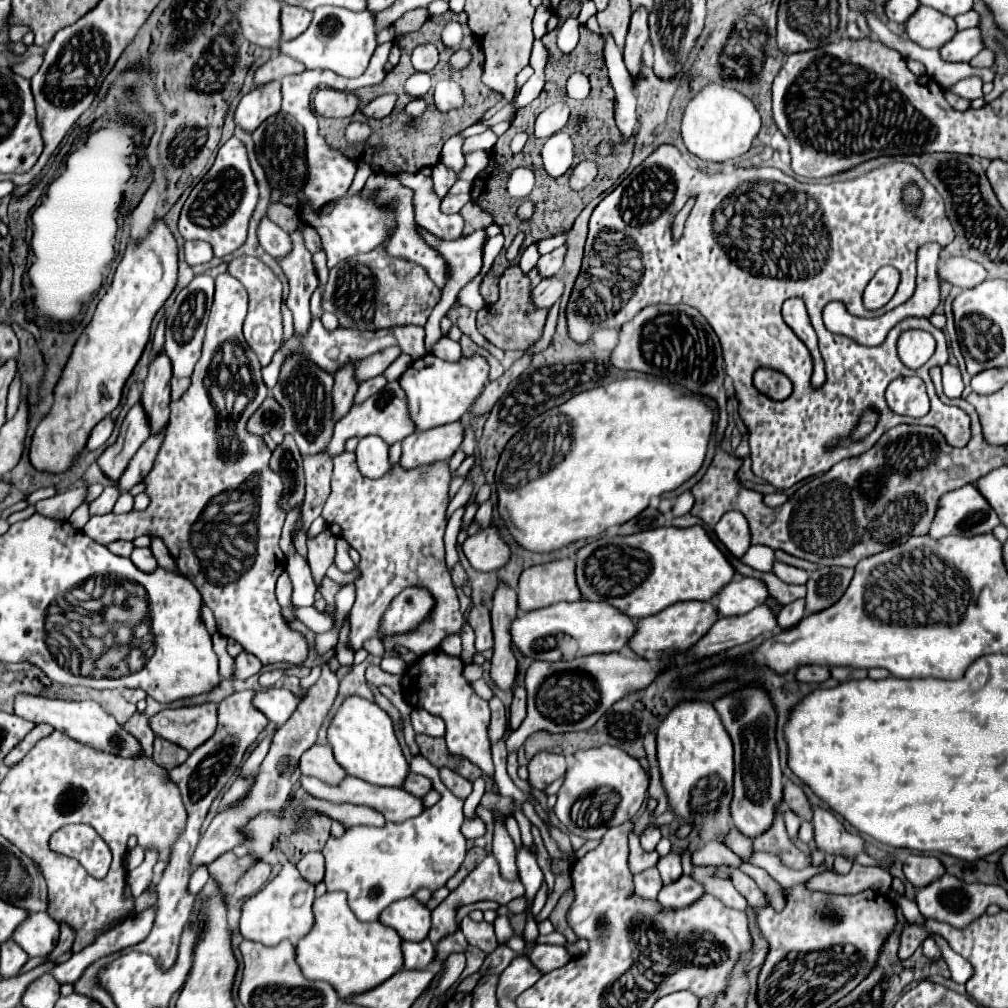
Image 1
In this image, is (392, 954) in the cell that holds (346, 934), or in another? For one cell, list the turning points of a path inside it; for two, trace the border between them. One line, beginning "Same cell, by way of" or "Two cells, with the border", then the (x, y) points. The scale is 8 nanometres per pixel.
Same cell, by way of (368, 956), (391, 953)

